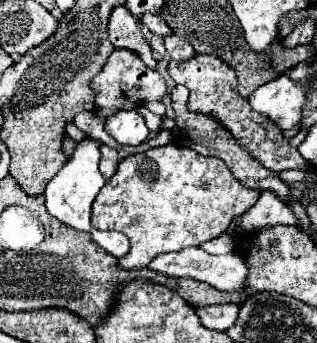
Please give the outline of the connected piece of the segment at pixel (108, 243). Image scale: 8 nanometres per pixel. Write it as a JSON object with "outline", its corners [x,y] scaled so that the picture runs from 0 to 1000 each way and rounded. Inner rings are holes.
{"outline":[[[300,671],[287,688],[319,723],[344,729],[369,752],[388,752],[407,735],[407,700],[375,676],[312,676],[312,671]]]}

